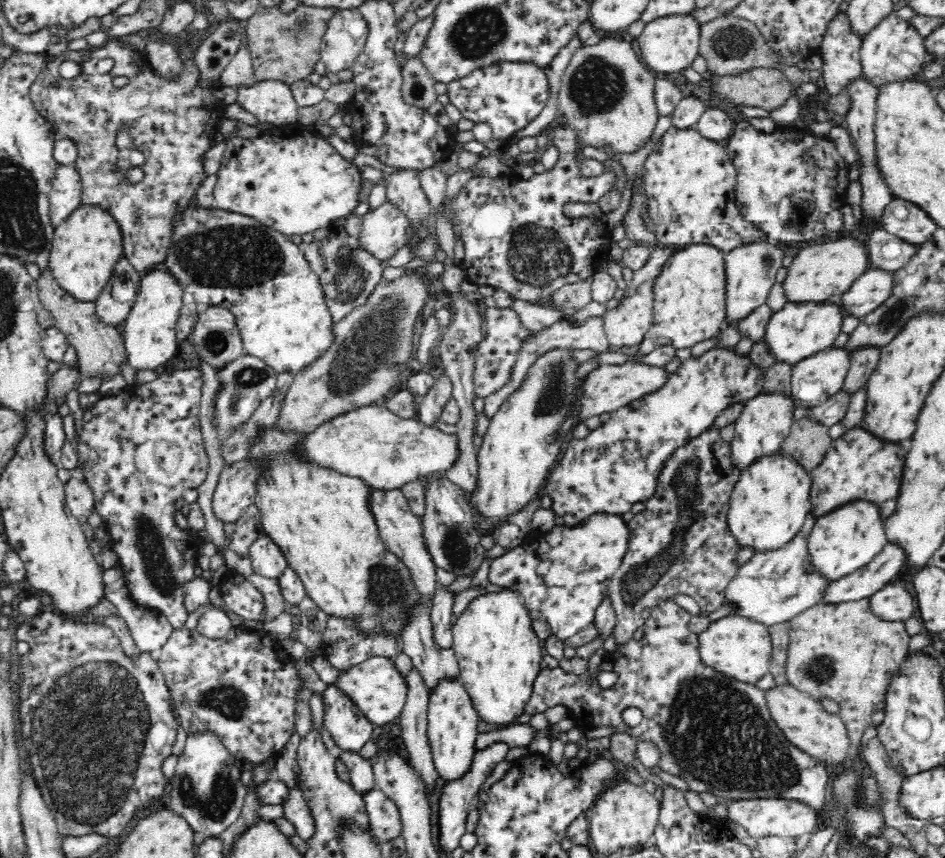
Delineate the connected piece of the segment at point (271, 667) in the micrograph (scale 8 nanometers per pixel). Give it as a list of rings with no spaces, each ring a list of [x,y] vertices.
[[[232,627],[225,637],[211,639],[204,635],[201,635],[197,629],[173,629],[172,634],[168,637],[168,640],[159,648],[155,654],[155,664],[158,665],[159,670],[163,674],[165,686],[170,693],[170,698],[174,700],[175,706],[178,711],[178,718],[180,724],[186,731],[186,734],[192,731],[201,731],[202,729],[214,729],[220,739],[224,741],[224,745],[229,748],[229,752],[236,756],[240,762],[246,766],[260,764],[266,759],[279,755],[285,748],[286,743],[290,740],[290,736],[296,732],[295,729],[295,704],[297,702],[296,696],[302,688],[302,680],[298,677],[298,671],[294,667],[294,660],[288,656],[288,670],[282,670],[284,664],[286,664],[286,654],[281,649],[279,644],[268,644],[264,642],[258,633],[248,634],[248,632],[242,632],[242,627]]]

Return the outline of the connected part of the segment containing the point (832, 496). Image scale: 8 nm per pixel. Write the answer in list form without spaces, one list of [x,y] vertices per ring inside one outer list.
[[[861,426],[847,430],[842,436],[834,439],[830,450],[825,454],[824,461],[810,473],[811,480],[813,480],[811,486],[813,514],[820,516],[828,514],[828,512],[834,510],[834,508],[838,508],[838,506],[854,502],[854,500],[869,500],[869,502],[876,502],[881,507],[882,517],[886,520],[895,512],[897,501],[901,494],[901,486],[905,478],[904,456],[908,452],[908,441],[886,441],[886,439],[874,435],[872,431],[864,429]]]

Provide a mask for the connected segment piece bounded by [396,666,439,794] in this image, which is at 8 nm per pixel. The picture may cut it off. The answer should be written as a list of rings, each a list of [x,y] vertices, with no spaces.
[[[414,666],[410,672],[408,672],[406,681],[408,681],[408,696],[406,696],[404,708],[401,710],[396,722],[400,725],[400,738],[403,743],[403,749],[405,750],[408,759],[412,761],[412,765],[420,771],[422,779],[424,779],[426,785],[428,785],[428,791],[432,794],[434,782],[439,777],[439,774],[434,766],[430,741],[427,735],[427,706],[431,690],[430,687],[428,687],[426,680],[424,680],[424,677],[422,677],[422,673]]]

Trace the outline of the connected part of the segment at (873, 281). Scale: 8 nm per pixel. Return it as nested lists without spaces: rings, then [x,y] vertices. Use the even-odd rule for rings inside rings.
[[[870,268],[838,299],[846,315],[858,319],[876,310],[892,296],[895,272]]]

